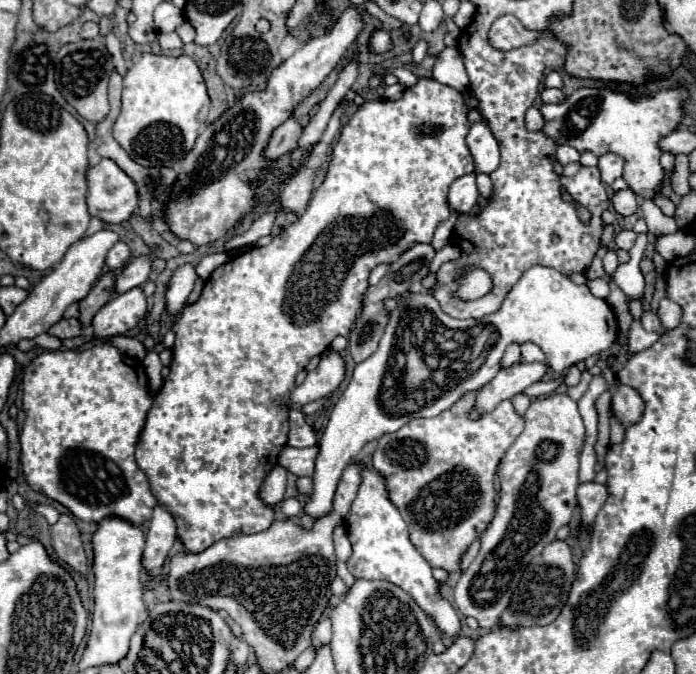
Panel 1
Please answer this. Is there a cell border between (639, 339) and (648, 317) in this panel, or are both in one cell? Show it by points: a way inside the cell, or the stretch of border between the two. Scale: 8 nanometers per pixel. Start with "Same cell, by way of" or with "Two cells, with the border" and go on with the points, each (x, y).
Two cells, with the border (641, 319), (643, 328), (646, 331), (661, 332)

